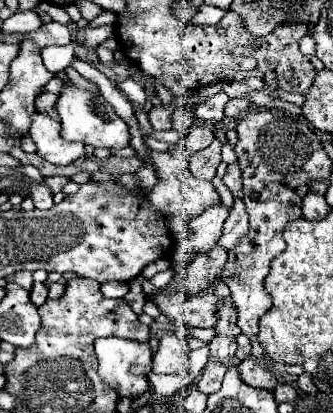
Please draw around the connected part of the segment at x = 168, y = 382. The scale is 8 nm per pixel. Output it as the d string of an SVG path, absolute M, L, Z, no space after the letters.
M152 373L152 379L150 379L152 389L162 397L172 397L174 393L182 391L184 387L188 387L192 383L194 383L194 377L190 377L188 373L184 373L184 375L156 375L156 373Z

